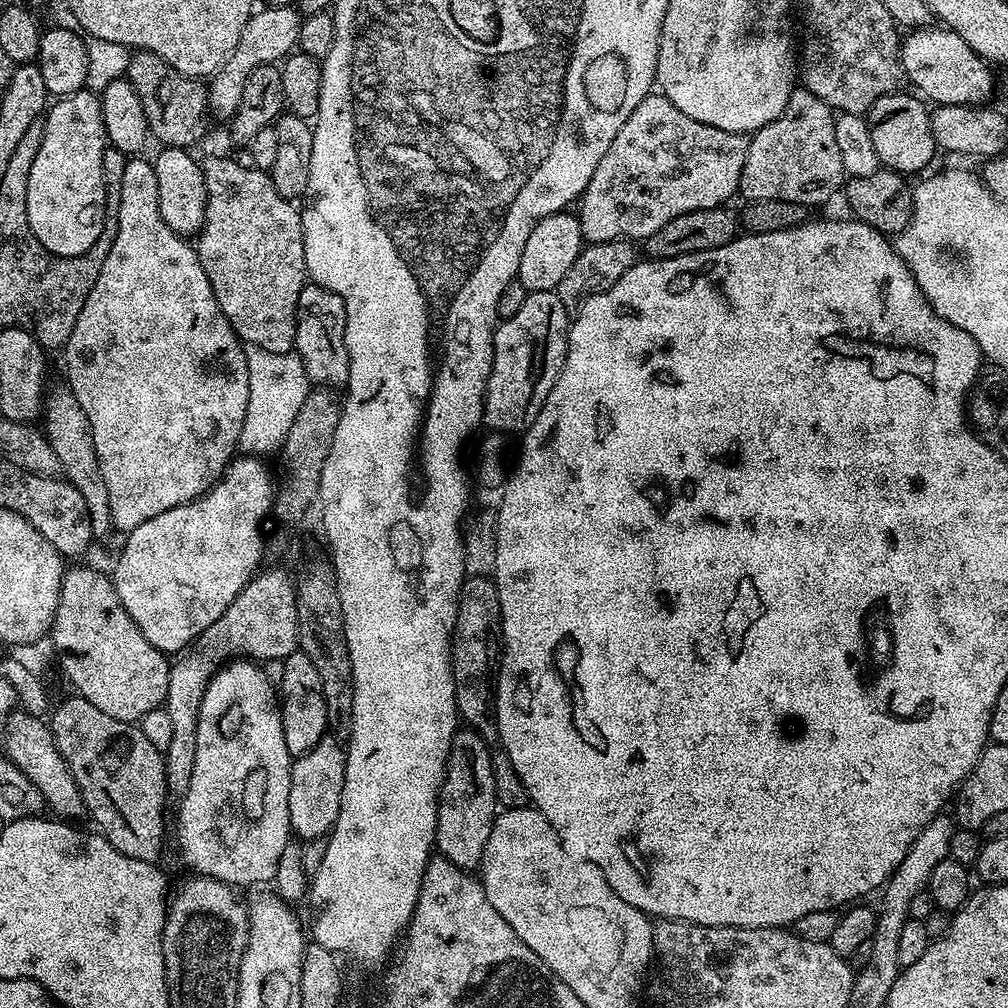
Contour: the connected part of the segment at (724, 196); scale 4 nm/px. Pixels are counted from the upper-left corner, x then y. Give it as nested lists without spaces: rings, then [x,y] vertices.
[[[649,94],[646,98],[642,98],[642,102],[638,102],[638,106],[634,110],[634,114],[630,114],[630,118],[626,118],[626,122],[622,122],[622,130],[618,130],[614,142],[610,142],[610,150],[606,150],[606,154],[602,154],[602,162],[598,162],[598,170],[594,170],[594,178],[590,178],[584,195],[578,201],[578,207],[580,207],[578,215],[585,241],[588,244],[601,244],[611,240],[643,242],[650,234],[654,234],[654,230],[662,230],[662,226],[666,226],[666,222],[678,218],[678,214],[690,214],[694,210],[706,210],[727,205],[728,199],[732,195],[735,197],[740,190],[742,166],[746,166],[748,141],[749,137],[743,132],[718,130],[718,126],[706,126],[706,122],[698,122],[694,118],[690,118],[690,114],[682,114],[682,110],[678,110],[678,106],[674,106],[674,102],[670,102],[670,98],[666,98],[662,94]]]

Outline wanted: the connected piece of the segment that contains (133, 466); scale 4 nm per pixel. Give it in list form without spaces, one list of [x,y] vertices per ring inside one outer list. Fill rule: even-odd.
[[[126,159],[126,170],[122,170],[122,198],[118,202],[116,237],[112,240],[110,254],[106,254],[106,262],[102,262],[98,282],[94,282],[94,290],[90,290],[86,306],[82,306],[82,314],[78,314],[78,322],[74,322],[74,330],[62,349],[64,368],[68,371],[66,386],[82,406],[92,427],[94,450],[110,494],[112,523],[124,534],[142,526],[142,522],[150,522],[150,518],[158,518],[158,514],[174,506],[197,500],[215,486],[237,455],[242,422],[246,418],[246,402],[250,398],[250,374],[246,370],[244,344],[236,337],[226,314],[222,314],[222,306],[218,306],[218,298],[214,298],[210,278],[206,278],[206,270],[202,270],[195,247],[187,244],[181,233],[170,230],[162,218],[155,163],[151,159],[138,159]]]

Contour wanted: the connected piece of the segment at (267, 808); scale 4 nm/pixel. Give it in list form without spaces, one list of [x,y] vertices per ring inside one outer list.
[[[233,658],[223,666],[216,669],[212,677],[208,679],[202,702],[198,710],[198,742],[196,743],[196,753],[194,754],[194,770],[190,774],[190,786],[179,797],[180,800],[180,848],[184,851],[184,860],[192,867],[191,871],[196,874],[217,874],[224,883],[233,886],[240,884],[260,884],[256,886],[268,886],[273,883],[275,872],[278,870],[278,862],[282,855],[282,850],[293,839],[294,833],[290,826],[290,774],[292,773],[293,753],[284,727],[282,726],[282,716],[278,703],[278,692],[268,681],[268,676],[263,672],[259,663],[247,658]]]

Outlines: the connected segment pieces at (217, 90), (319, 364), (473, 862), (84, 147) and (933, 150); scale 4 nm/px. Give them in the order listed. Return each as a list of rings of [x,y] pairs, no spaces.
[[[264,6],[253,11],[252,17],[246,22],[246,30],[242,30],[242,38],[238,38],[238,46],[234,46],[228,61],[211,77],[210,108],[213,113],[216,111],[224,121],[231,121],[232,115],[238,110],[238,102],[242,102],[242,90],[246,90],[246,78],[250,78],[252,71],[259,64],[276,64],[283,61],[284,57],[299,45],[301,19],[301,13],[295,7]]]
[[[305,283],[296,307],[296,355],[302,358],[306,374],[313,385],[336,390],[348,382],[346,350],[346,306],[338,294],[317,284]]]
[[[457,731],[440,782],[440,802],[436,806],[434,844],[439,855],[445,856],[459,868],[479,869],[480,859],[486,850],[486,838],[490,838],[492,822],[497,815],[492,748],[477,732]]]
[[[89,90],[59,97],[43,117],[42,146],[26,182],[30,230],[55,256],[81,256],[104,229],[104,131],[101,97]]]
[[[907,91],[891,92],[888,96],[875,100],[866,113],[866,119],[870,138],[874,141],[874,150],[883,167],[901,174],[923,173],[923,168],[931,162],[932,155],[937,155],[938,152],[932,133],[932,118],[929,105],[919,95]]]

